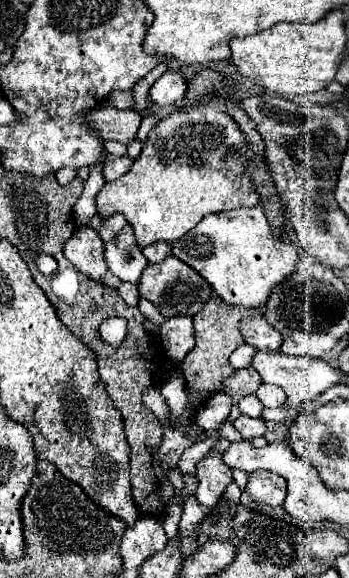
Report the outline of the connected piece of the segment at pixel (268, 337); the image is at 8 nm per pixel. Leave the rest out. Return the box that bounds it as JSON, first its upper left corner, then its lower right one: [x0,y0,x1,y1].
[241,315,281,351]

